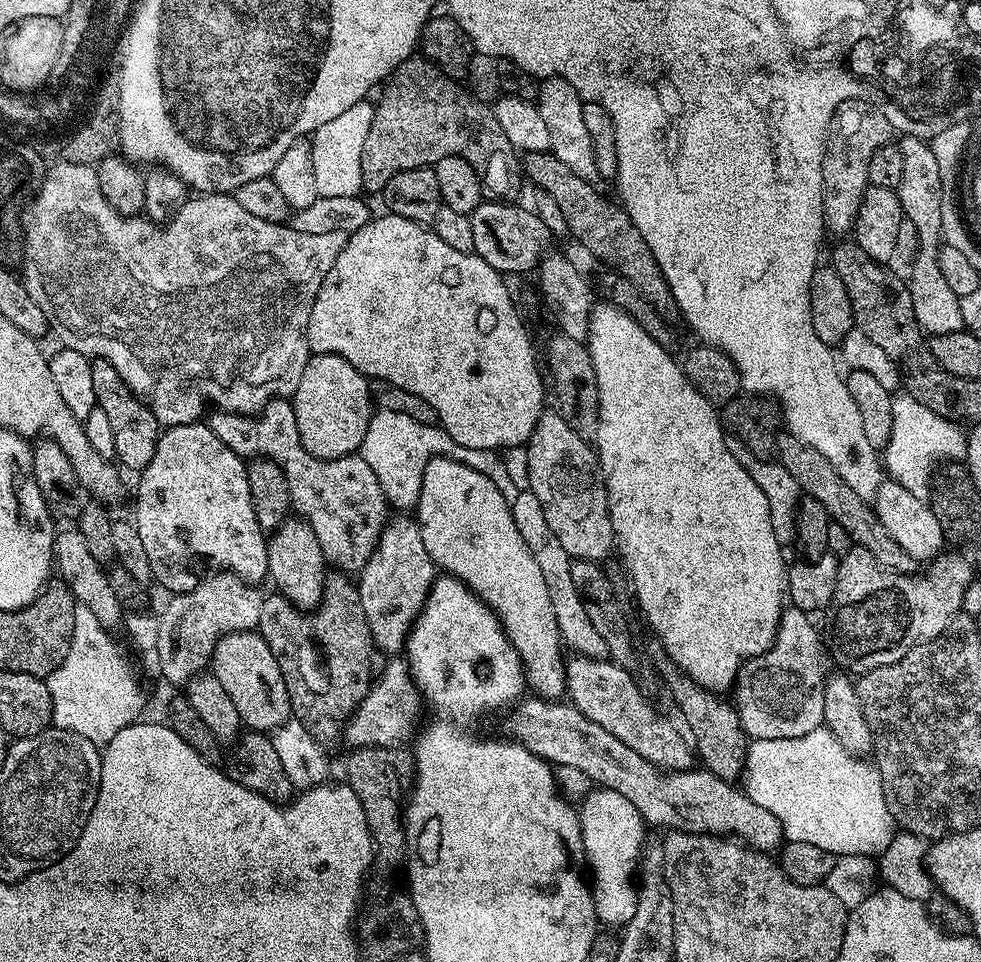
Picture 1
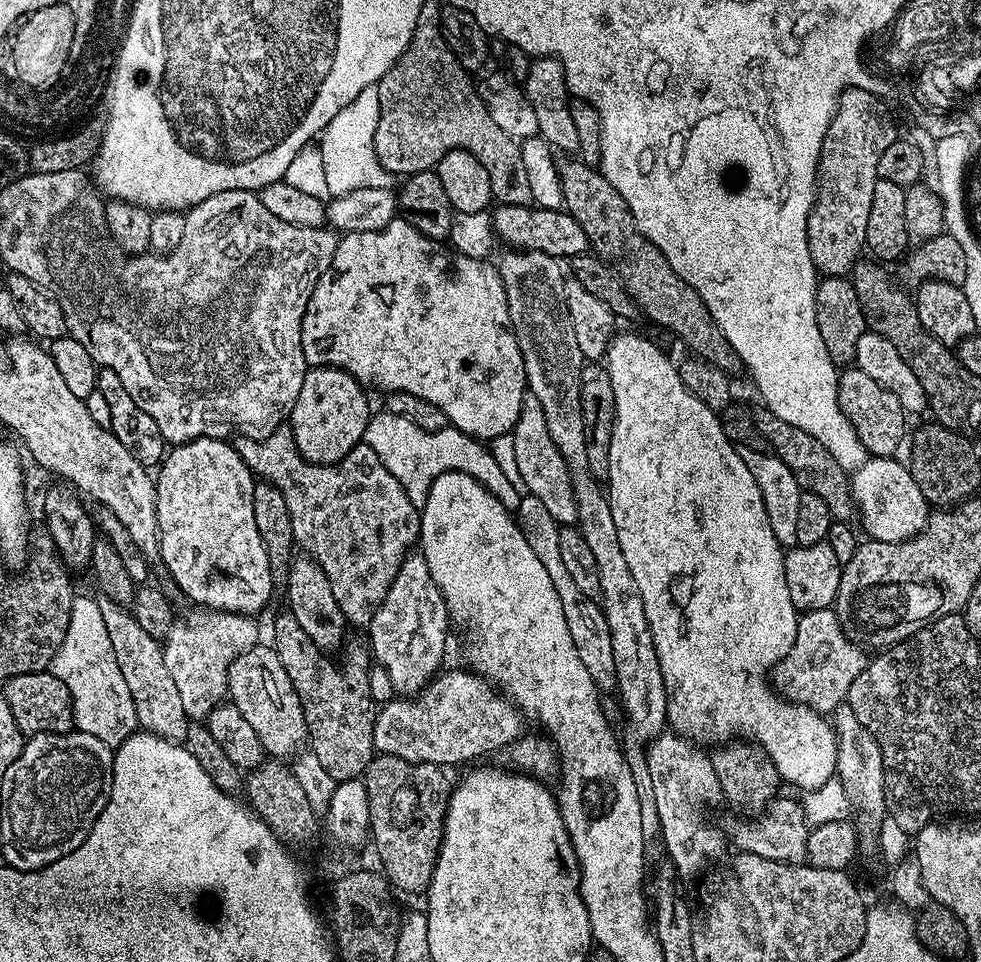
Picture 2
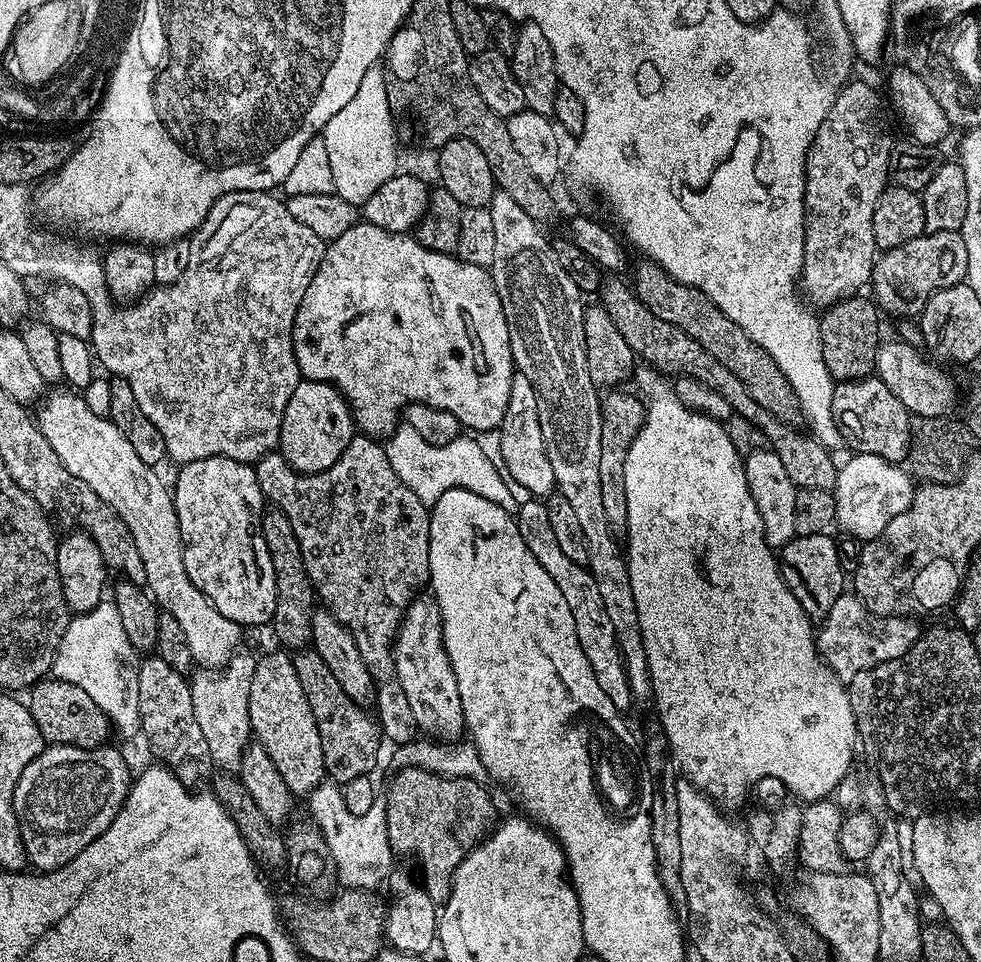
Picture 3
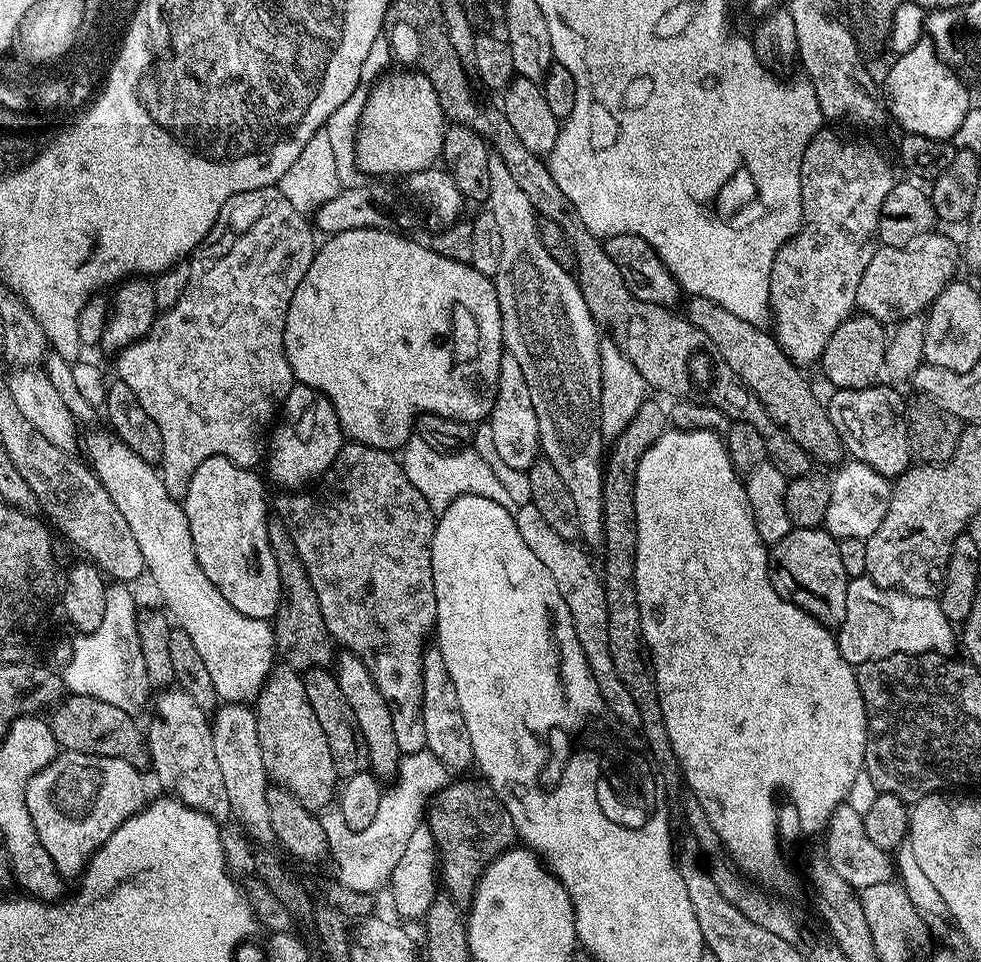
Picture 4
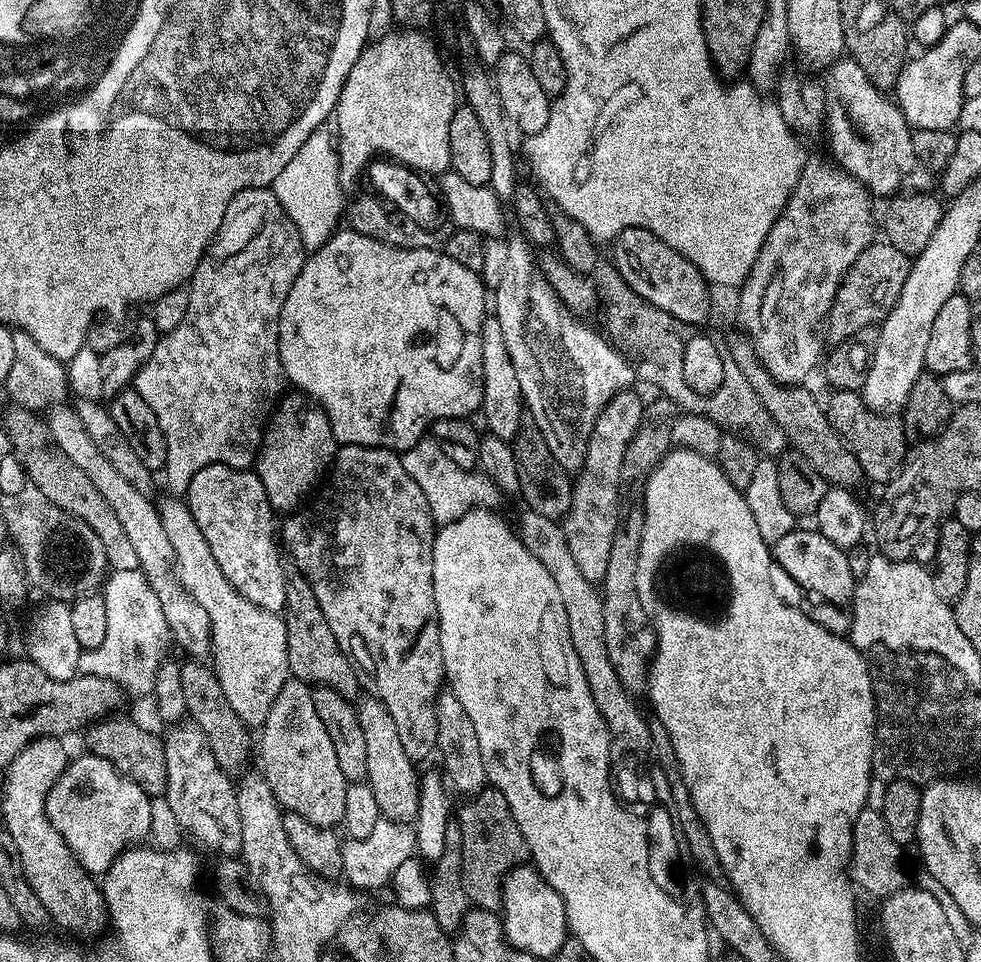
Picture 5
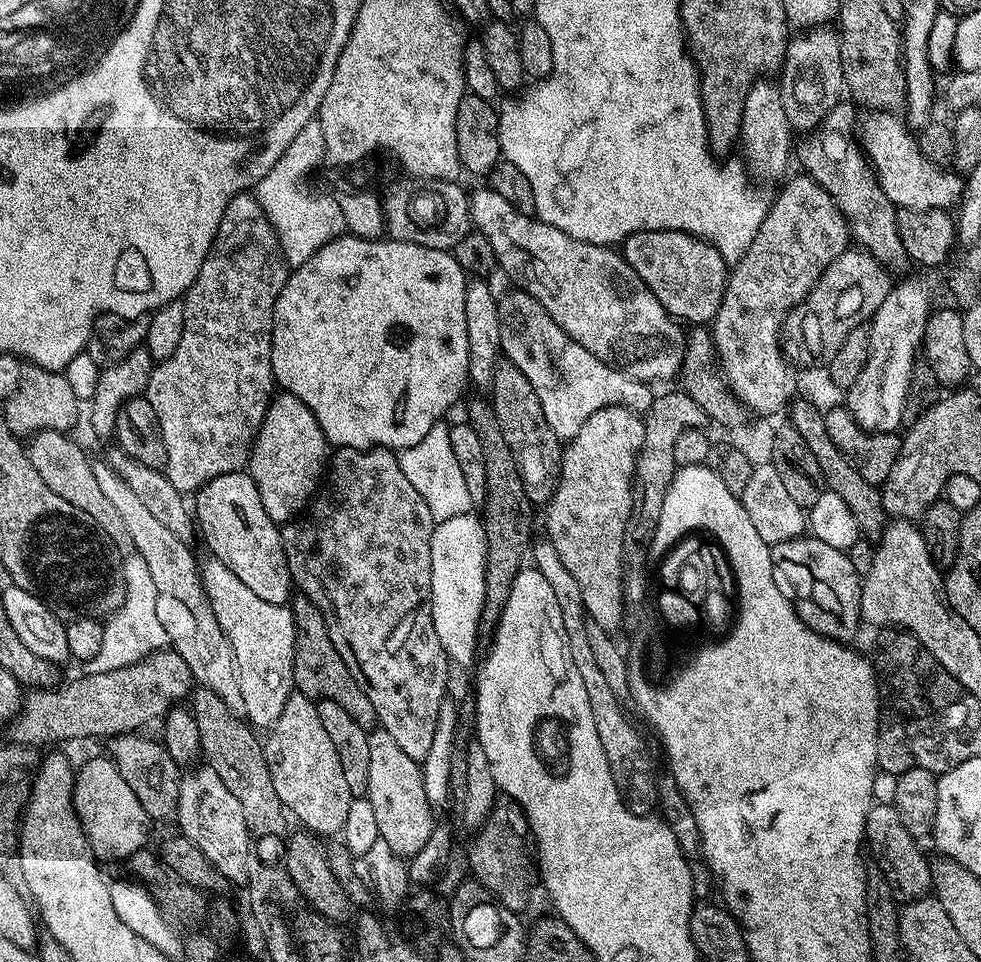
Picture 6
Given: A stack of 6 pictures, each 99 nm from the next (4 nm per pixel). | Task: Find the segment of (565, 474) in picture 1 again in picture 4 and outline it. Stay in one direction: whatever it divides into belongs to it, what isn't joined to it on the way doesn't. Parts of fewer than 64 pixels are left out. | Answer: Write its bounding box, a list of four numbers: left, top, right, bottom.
[486,354,541,473]

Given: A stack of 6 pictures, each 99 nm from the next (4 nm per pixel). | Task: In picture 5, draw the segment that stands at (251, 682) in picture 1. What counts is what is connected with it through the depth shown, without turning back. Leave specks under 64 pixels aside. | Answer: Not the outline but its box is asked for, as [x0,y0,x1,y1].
[258,678,350,829]

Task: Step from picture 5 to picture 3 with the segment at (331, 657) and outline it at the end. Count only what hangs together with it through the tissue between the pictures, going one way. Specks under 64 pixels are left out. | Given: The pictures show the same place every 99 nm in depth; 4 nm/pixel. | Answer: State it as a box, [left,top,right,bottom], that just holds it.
[260,506,314,650]

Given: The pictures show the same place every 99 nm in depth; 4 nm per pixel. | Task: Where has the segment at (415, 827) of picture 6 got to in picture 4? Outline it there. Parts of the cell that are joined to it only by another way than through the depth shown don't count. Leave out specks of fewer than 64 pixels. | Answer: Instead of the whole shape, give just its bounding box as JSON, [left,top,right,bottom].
[334,650,402,782]

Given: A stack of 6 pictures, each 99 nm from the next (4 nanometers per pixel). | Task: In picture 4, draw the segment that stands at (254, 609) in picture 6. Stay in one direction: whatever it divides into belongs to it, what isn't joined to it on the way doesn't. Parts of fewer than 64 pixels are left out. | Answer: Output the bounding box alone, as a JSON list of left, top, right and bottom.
[82,432,278,704]

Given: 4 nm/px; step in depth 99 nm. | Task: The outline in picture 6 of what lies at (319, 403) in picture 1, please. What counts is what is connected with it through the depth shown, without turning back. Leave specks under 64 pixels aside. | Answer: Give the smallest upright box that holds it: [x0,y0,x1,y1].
[246,394,329,526]

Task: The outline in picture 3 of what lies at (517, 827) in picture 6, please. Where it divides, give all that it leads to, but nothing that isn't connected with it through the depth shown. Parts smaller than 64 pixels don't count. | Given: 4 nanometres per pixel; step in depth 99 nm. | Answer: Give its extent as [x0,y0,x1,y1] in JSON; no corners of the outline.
[386,768,498,905]

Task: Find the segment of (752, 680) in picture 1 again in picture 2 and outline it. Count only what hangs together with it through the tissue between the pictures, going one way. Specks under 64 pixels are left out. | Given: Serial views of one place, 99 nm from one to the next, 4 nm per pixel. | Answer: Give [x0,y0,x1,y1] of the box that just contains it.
[774,608,869,714]

